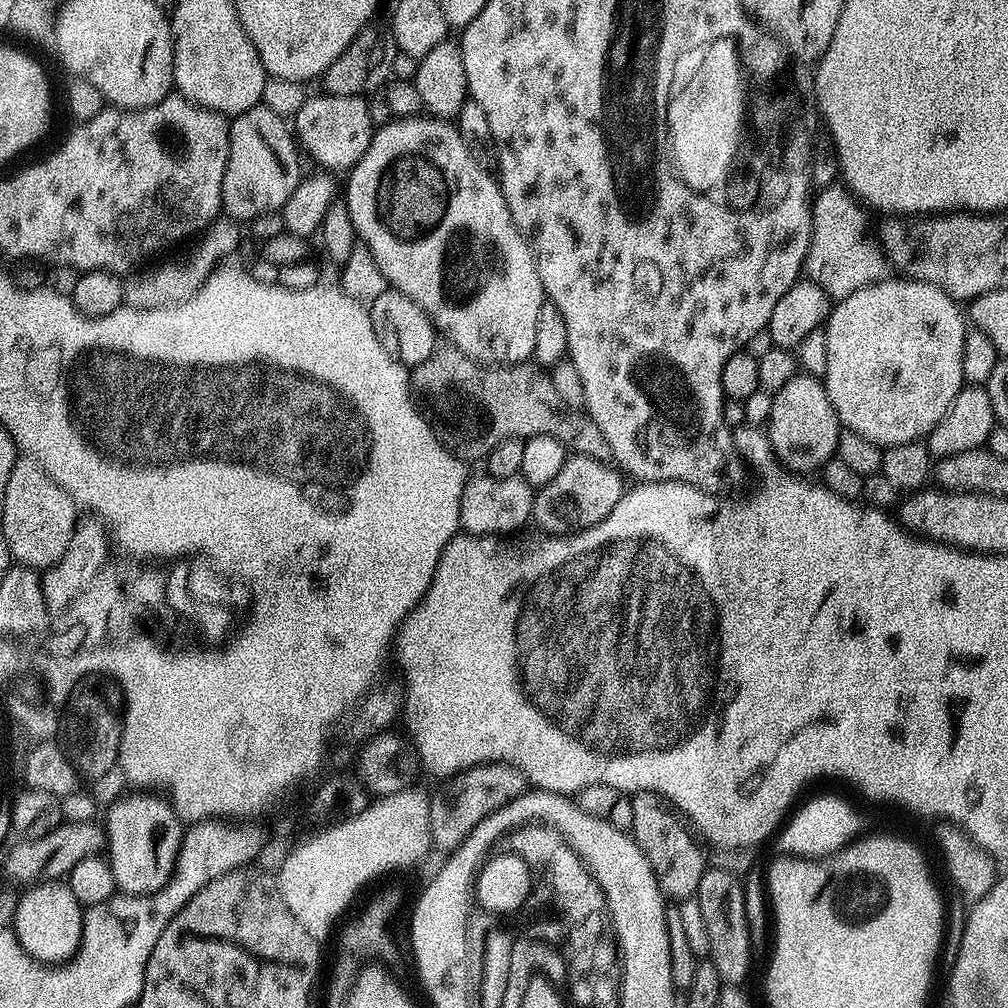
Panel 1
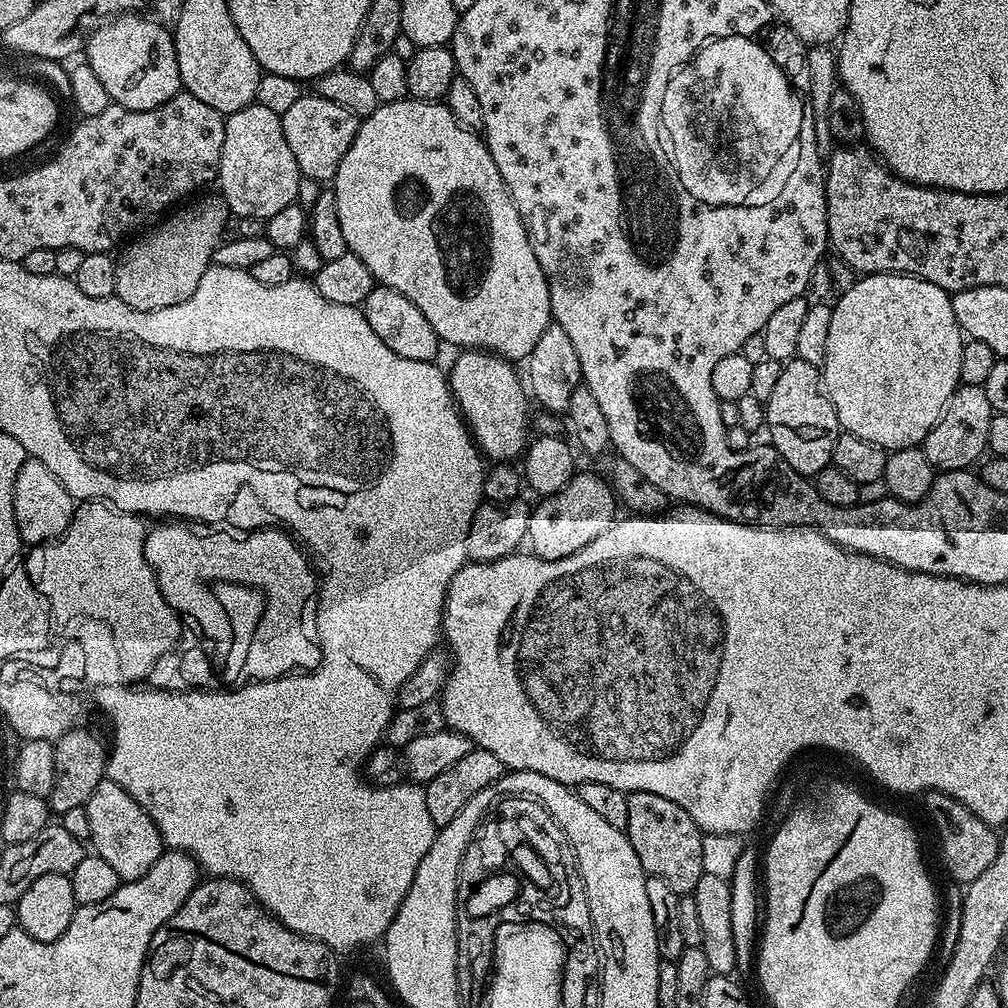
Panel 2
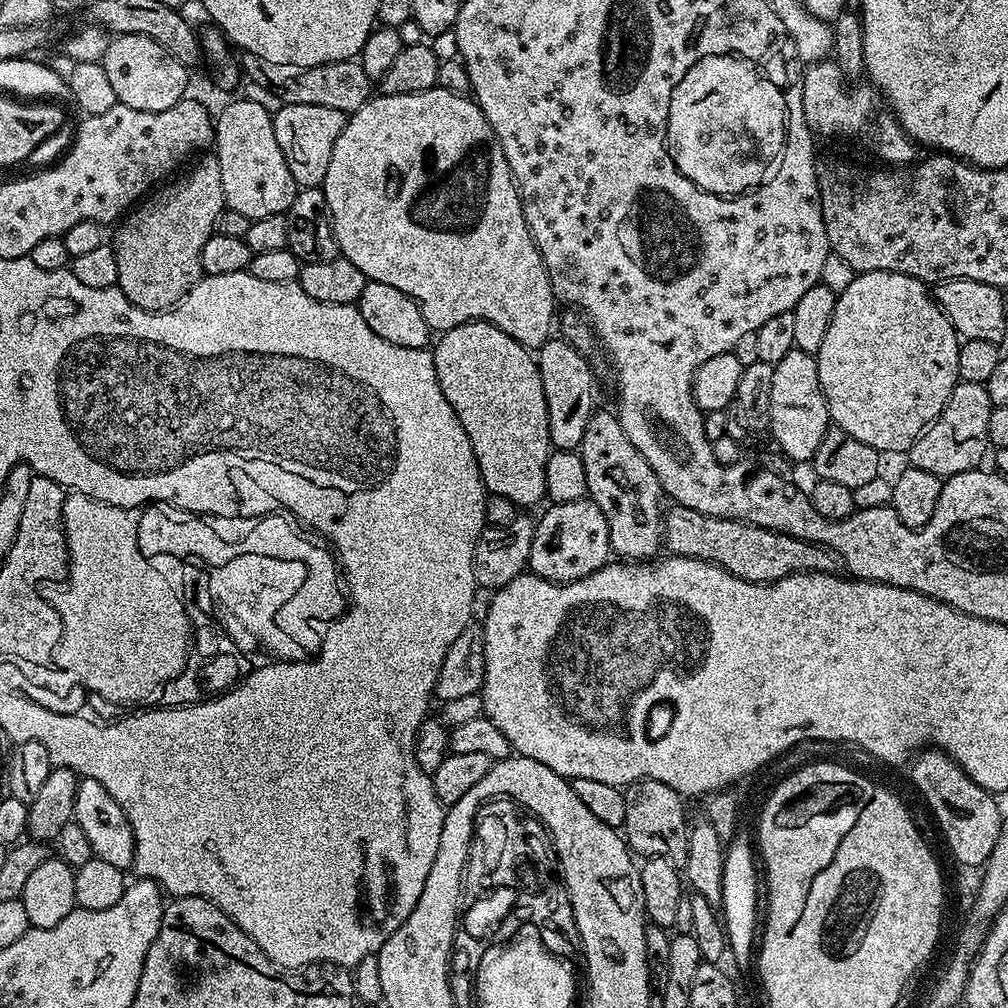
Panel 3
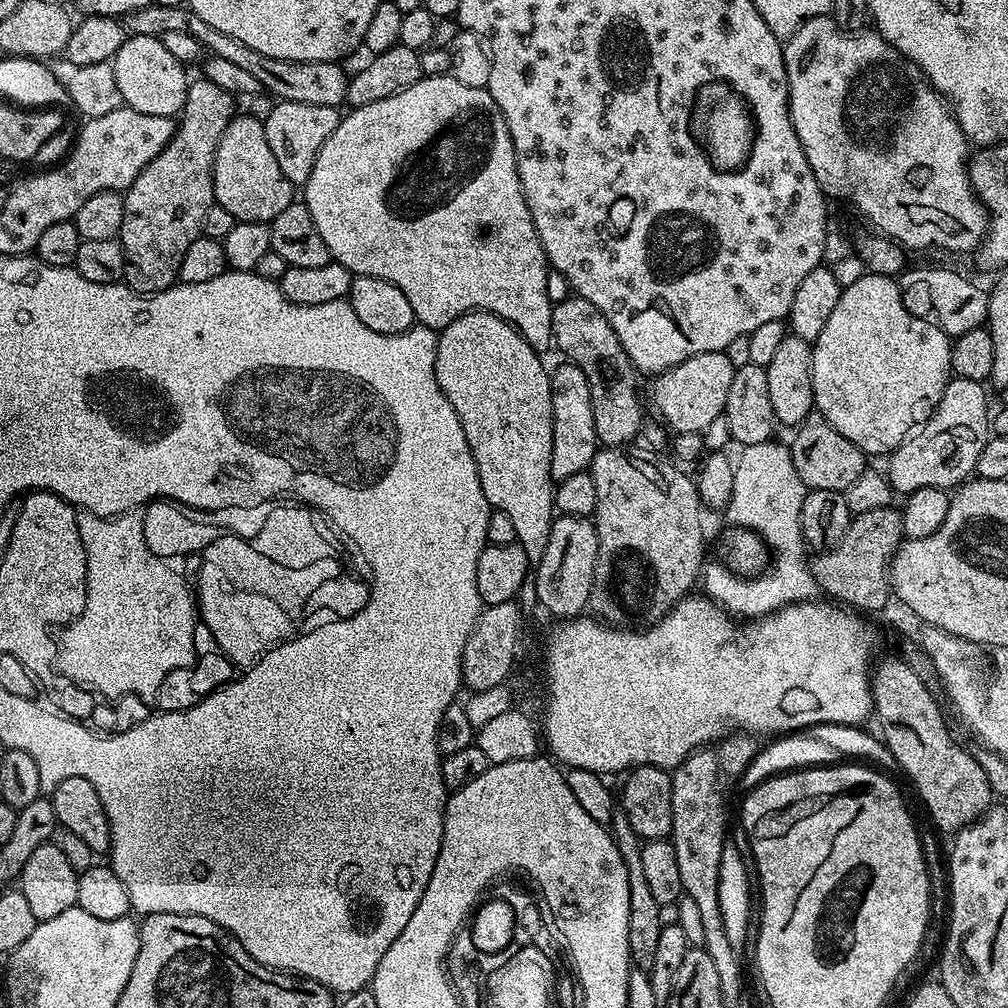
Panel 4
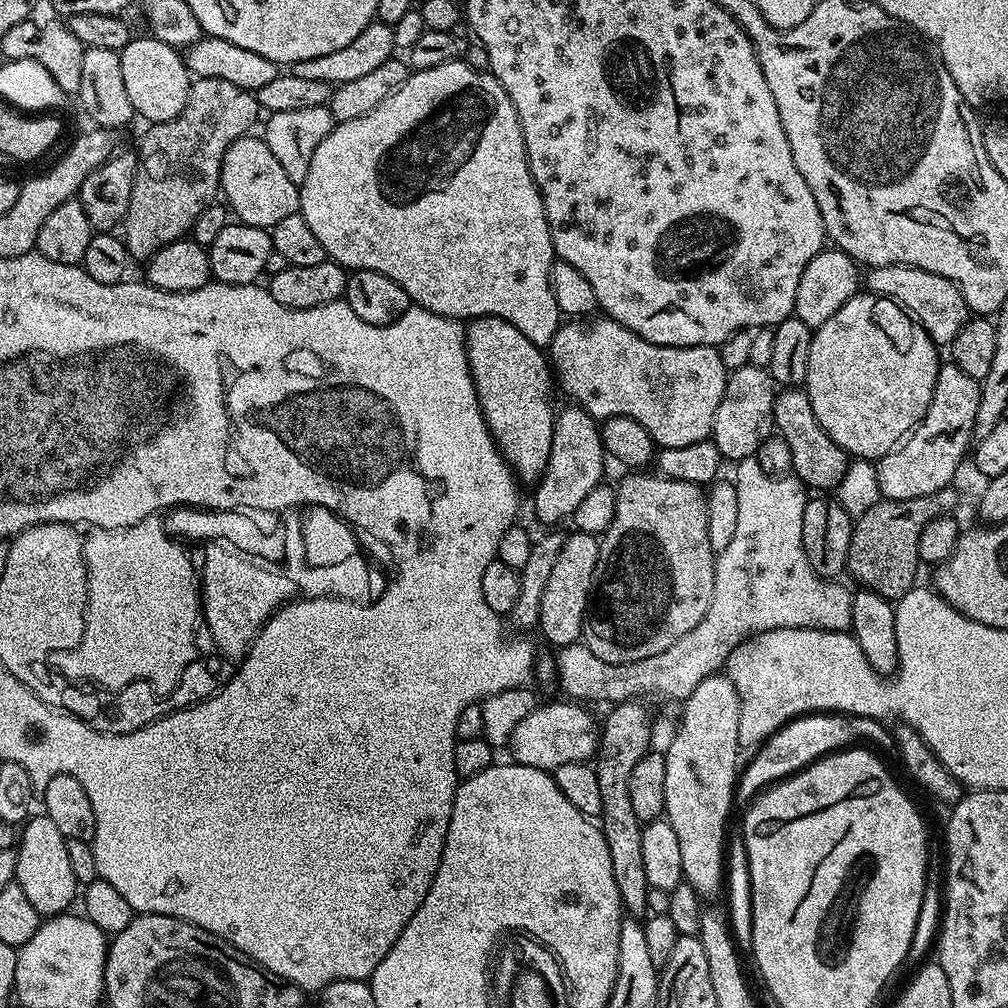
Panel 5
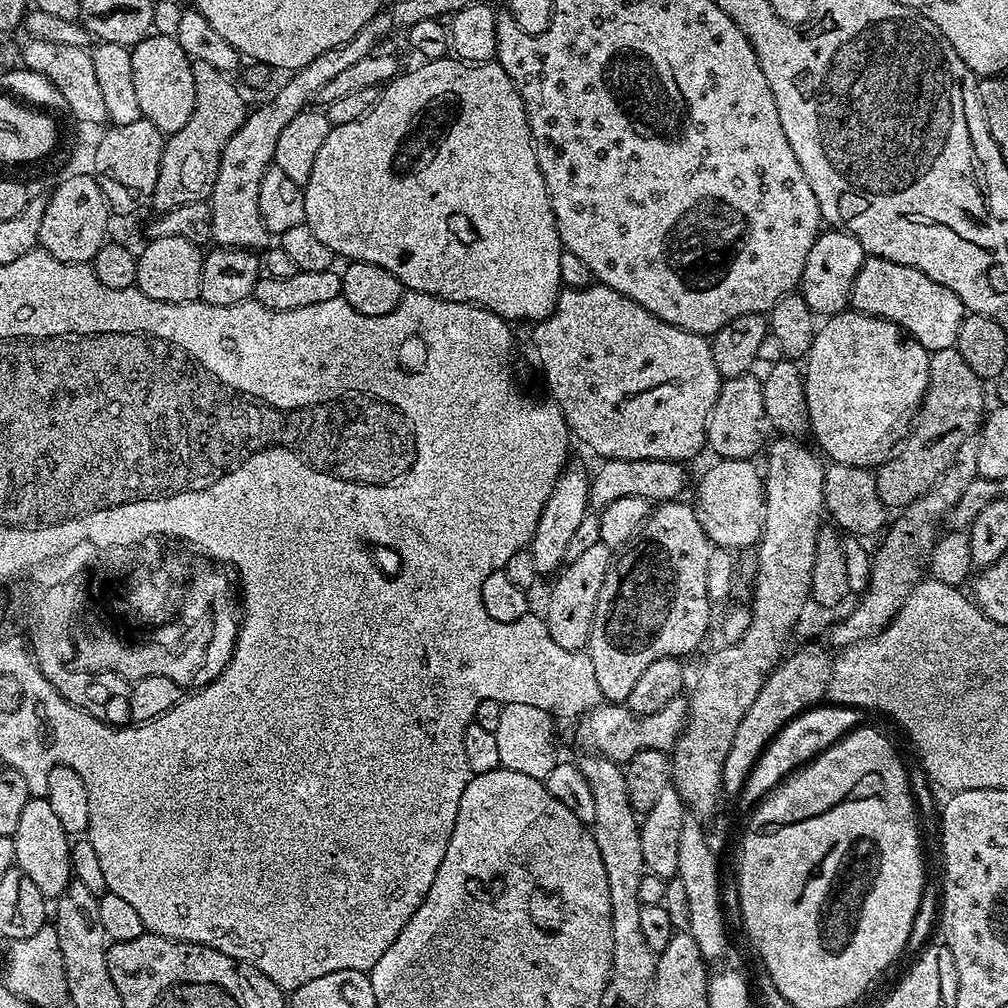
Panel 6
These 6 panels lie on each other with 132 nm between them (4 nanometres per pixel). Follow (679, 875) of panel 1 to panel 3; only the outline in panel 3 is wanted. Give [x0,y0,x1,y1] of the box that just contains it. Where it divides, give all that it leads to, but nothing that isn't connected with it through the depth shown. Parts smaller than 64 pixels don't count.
[622,780,690,862]

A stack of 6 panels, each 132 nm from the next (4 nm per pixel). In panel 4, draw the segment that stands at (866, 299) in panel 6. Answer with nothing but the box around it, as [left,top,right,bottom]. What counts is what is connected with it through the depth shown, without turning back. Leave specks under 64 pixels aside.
[898,268,988,338]

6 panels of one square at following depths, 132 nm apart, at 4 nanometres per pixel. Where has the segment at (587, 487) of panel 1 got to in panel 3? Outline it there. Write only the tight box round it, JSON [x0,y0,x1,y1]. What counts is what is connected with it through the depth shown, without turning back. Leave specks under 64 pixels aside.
[528,498,610,584]

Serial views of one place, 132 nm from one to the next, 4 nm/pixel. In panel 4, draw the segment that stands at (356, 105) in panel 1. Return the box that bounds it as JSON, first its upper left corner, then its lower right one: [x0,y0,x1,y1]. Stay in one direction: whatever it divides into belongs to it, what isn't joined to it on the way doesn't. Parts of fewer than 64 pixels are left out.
[262,100,341,186]

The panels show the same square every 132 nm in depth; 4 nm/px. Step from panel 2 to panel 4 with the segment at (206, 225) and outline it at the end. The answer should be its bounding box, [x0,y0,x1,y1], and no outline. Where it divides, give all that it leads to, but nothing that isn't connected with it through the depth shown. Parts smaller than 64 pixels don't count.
[118,78,237,294]

